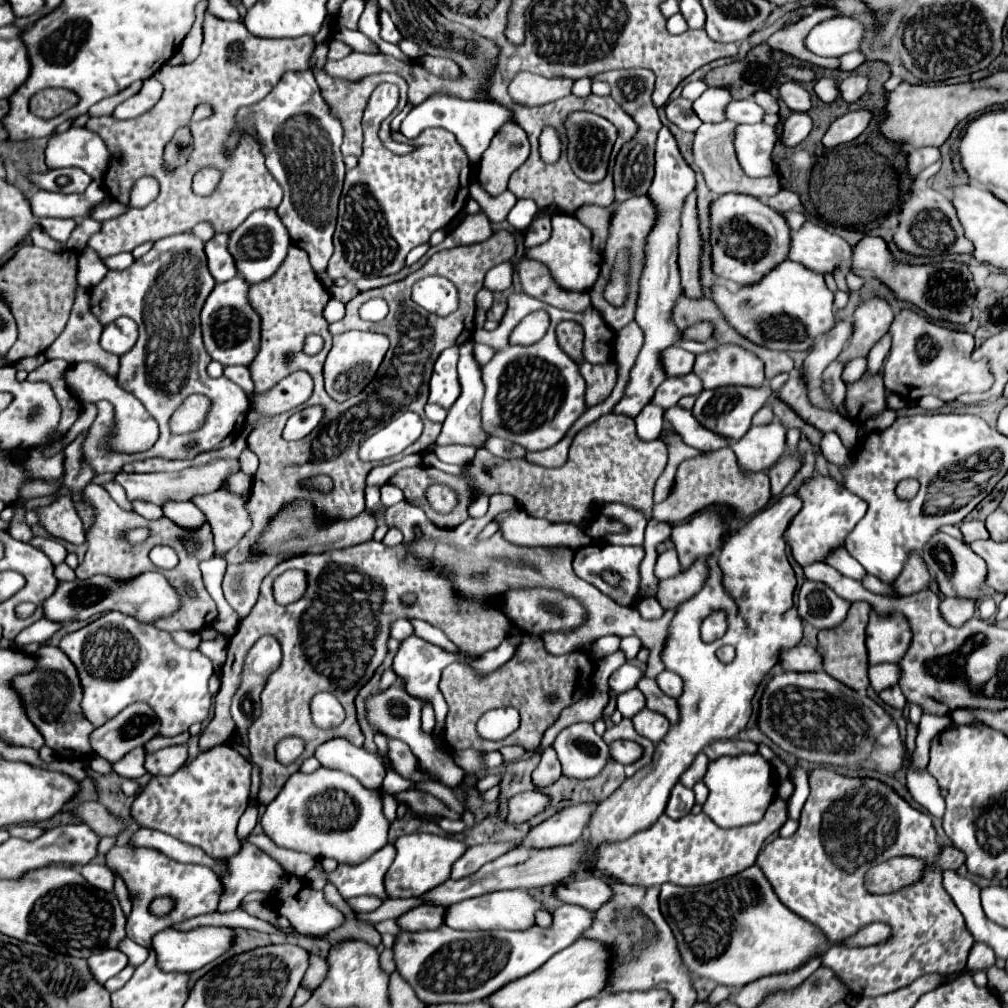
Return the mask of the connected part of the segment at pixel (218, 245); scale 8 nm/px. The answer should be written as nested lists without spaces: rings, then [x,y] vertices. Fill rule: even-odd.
[[[215,234],[211,240],[205,242],[205,256],[207,256],[207,266],[215,282],[225,282],[237,276],[237,268],[233,264],[233,258],[225,250],[229,234]]]

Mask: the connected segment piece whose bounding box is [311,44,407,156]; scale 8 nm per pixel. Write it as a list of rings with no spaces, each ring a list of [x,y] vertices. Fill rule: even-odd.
[[[317,44],[317,52],[313,54],[313,64],[311,64],[311,70],[315,74],[315,80],[321,88],[321,96],[325,98],[325,102],[329,104],[333,116],[337,116],[345,128],[345,140],[341,144],[341,152],[343,156],[361,156],[363,152],[363,132],[361,132],[361,112],[365,110],[365,104],[371,96],[371,92],[381,84],[381,82],[391,82],[391,84],[397,84],[399,90],[401,90],[401,98],[399,102],[405,102],[407,104],[407,84],[401,76],[393,76],[393,74],[385,74],[385,76],[367,76],[367,80],[361,80],[361,84],[345,84],[345,80],[329,80],[329,76],[325,76],[325,72],[321,72],[321,64],[325,64],[325,56],[327,56],[327,44]]]

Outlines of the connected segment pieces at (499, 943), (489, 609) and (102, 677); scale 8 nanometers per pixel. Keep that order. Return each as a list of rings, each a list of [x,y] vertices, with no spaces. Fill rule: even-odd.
[[[563,904],[553,912],[551,928],[535,924],[525,930],[459,932],[443,924],[437,930],[401,932],[395,936],[393,960],[397,972],[425,1004],[441,1004],[435,998],[453,998],[453,1002],[485,1000],[507,982],[531,974],[553,954],[581,938],[581,932],[591,924],[591,916],[593,914],[581,906]]]
[[[365,542],[351,548],[327,550],[321,554],[303,554],[303,556],[295,556],[281,562],[265,576],[261,584],[259,600],[253,606],[249,616],[251,618],[241,620],[239,634],[235,634],[229,640],[227,660],[221,668],[221,688],[215,696],[217,700],[215,716],[199,736],[199,750],[205,752],[215,746],[231,742],[237,728],[233,718],[229,718],[229,704],[239,684],[239,674],[241,674],[241,666],[244,664],[247,650],[257,638],[265,634],[277,636],[283,648],[283,660],[281,660],[281,666],[269,676],[267,686],[261,694],[261,716],[247,728],[251,762],[259,766],[259,776],[261,776],[257,802],[265,806],[279,794],[287,778],[299,770],[297,764],[313,756],[319,744],[331,738],[345,738],[353,746],[363,744],[363,734],[355,718],[353,698],[357,696],[359,688],[373,676],[377,666],[383,662],[387,654],[389,624],[397,620],[397,616],[425,620],[437,626],[439,630],[443,630],[461,652],[475,652],[475,654],[487,652],[489,648],[497,648],[507,636],[507,628],[509,628],[507,618],[501,614],[501,610],[493,606],[485,606],[479,610],[465,610],[465,608],[459,610],[455,598],[451,596],[447,580],[443,576],[427,568],[425,562],[413,560],[413,556],[405,552],[403,544],[397,548],[385,548],[381,542]],[[289,568],[305,570],[307,592],[301,602],[280,606],[273,600],[271,582],[275,580],[275,576],[279,576],[281,572]],[[321,574],[325,576],[321,578],[321,590],[317,594],[317,582]],[[355,590],[357,590],[359,602],[363,602],[369,608],[355,606],[355,594],[351,596],[351,592]],[[405,594],[415,594],[415,602],[405,604],[401,600]],[[323,690],[337,696],[337,700],[343,704],[347,712],[347,718],[343,720],[343,724],[333,730],[319,730],[309,720],[309,702],[317,692],[323,692]],[[289,736],[301,738],[305,742],[305,750],[295,762],[283,766],[275,758],[275,746]]]
[[[107,612],[85,628],[61,638],[59,648],[77,666],[83,698],[83,716],[101,726],[133,702],[147,702],[157,714],[161,736],[177,736],[193,722],[203,722],[211,706],[207,680],[213,674],[211,660],[199,650],[179,648],[169,632],[143,624],[123,612]]]

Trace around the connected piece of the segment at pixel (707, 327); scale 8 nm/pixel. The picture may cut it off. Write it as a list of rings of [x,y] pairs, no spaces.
[[[697,324],[697,328],[689,328],[689,332],[685,332],[685,338],[697,340],[697,342],[709,342],[711,340],[711,324]]]

